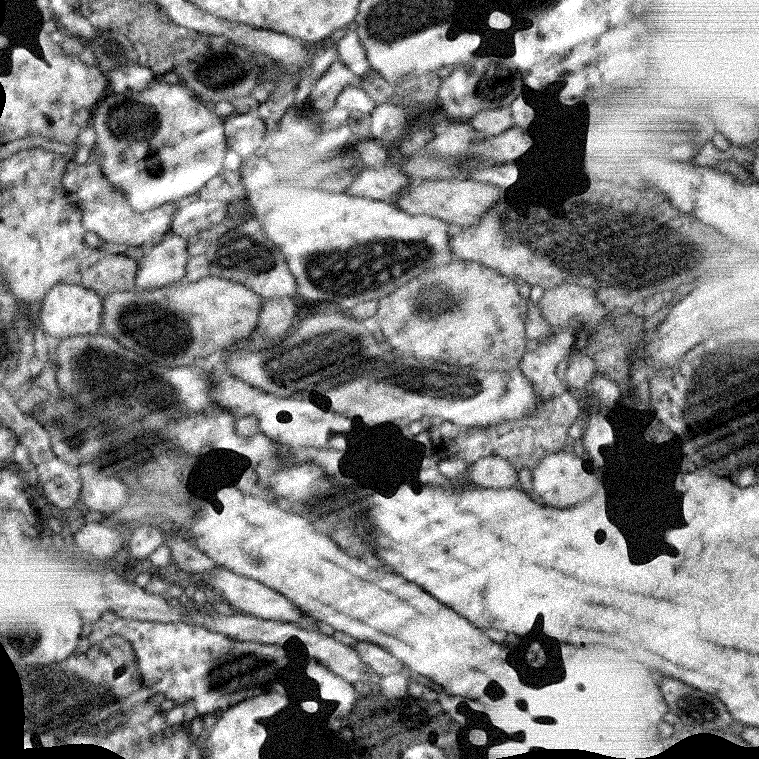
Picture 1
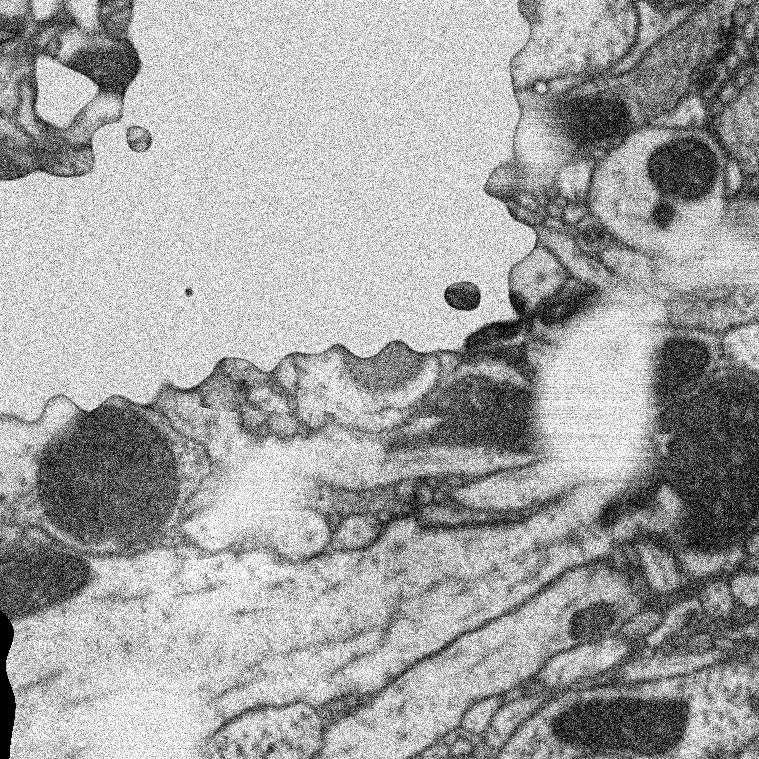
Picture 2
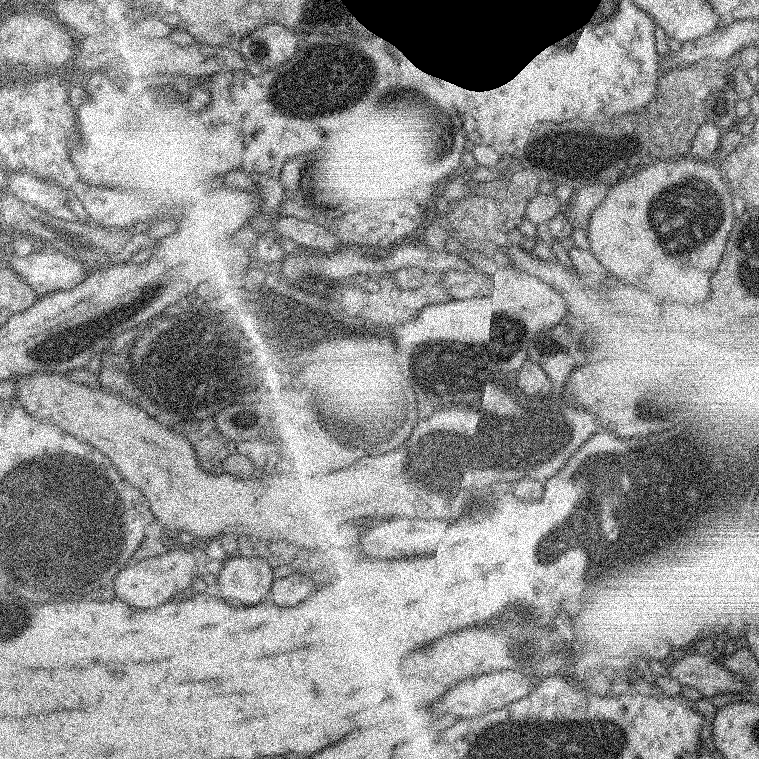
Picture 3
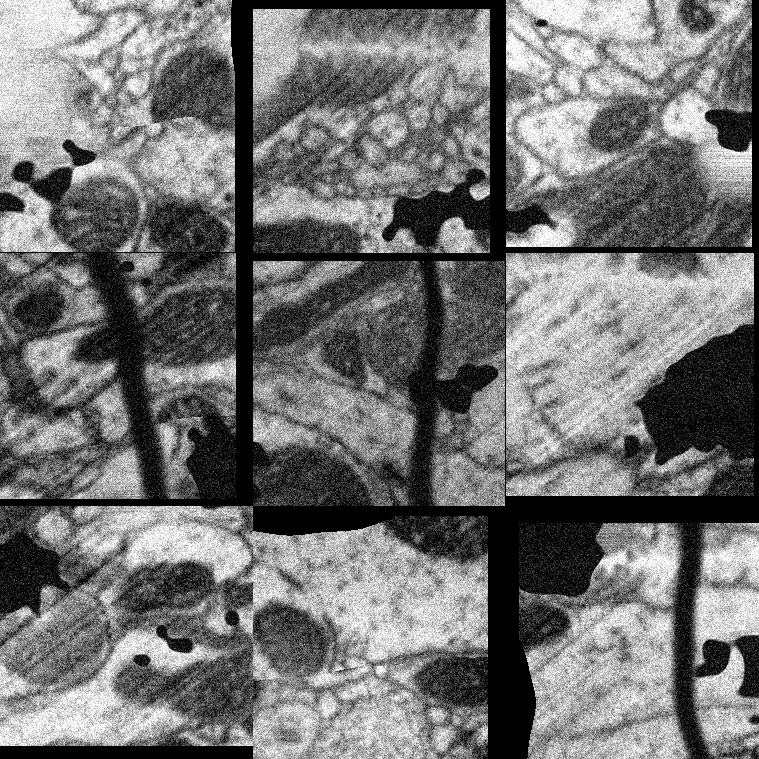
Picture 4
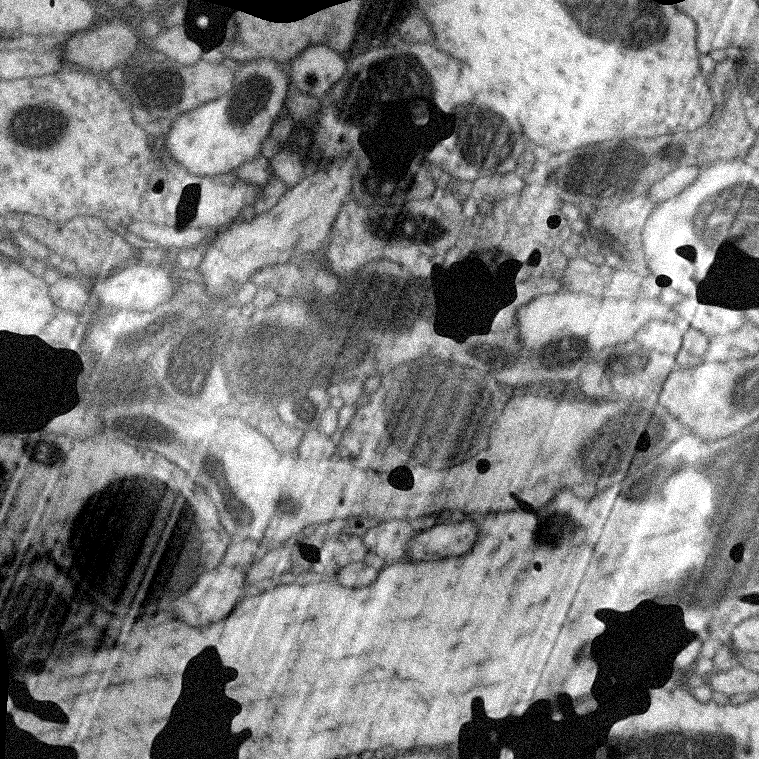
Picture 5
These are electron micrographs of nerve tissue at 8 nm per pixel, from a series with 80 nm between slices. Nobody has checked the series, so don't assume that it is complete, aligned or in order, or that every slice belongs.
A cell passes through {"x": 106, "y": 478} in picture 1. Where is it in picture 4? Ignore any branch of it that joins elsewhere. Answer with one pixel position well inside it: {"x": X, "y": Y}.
{"x": 426, "y": 86}

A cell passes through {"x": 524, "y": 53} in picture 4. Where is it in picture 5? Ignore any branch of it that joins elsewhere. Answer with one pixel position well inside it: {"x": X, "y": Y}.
{"x": 660, "y": 337}

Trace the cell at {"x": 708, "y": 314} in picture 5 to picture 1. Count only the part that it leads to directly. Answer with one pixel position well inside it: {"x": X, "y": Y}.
{"x": 192, "y": 218}

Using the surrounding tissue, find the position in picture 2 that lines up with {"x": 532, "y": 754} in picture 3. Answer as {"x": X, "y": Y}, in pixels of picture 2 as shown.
{"x": 607, "y": 727}

